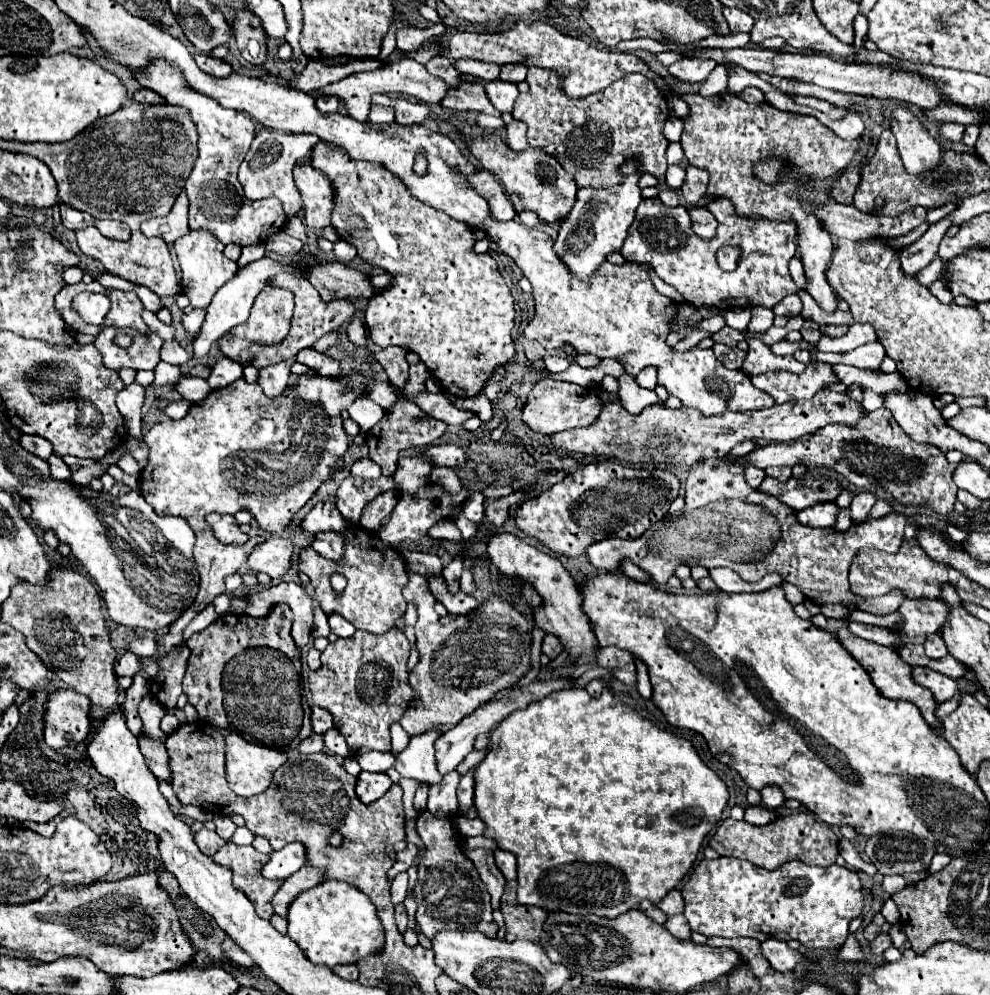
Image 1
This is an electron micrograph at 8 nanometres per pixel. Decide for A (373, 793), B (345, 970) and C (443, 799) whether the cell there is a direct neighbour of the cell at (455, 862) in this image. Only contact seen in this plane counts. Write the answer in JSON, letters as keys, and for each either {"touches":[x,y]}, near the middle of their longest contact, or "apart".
{"A":"apart","B":"apart","C":{"touches":[436,816]}}

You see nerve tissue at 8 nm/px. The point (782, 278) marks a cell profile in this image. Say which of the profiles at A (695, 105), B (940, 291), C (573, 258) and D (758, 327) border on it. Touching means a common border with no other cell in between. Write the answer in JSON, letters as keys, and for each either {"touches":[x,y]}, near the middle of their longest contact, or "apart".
{"A":{"touches":[761,219]},"B":"apart","C":{"touches":[630,225]},"D":{"touches":[760,306]}}

